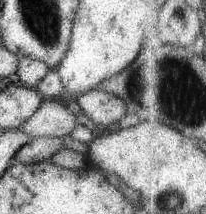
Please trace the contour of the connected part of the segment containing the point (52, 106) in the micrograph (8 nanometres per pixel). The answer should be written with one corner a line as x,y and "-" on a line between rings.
43,99
37,109
17,127
17,131
30,138
40,136
69,136
76,125
75,116
59,101

